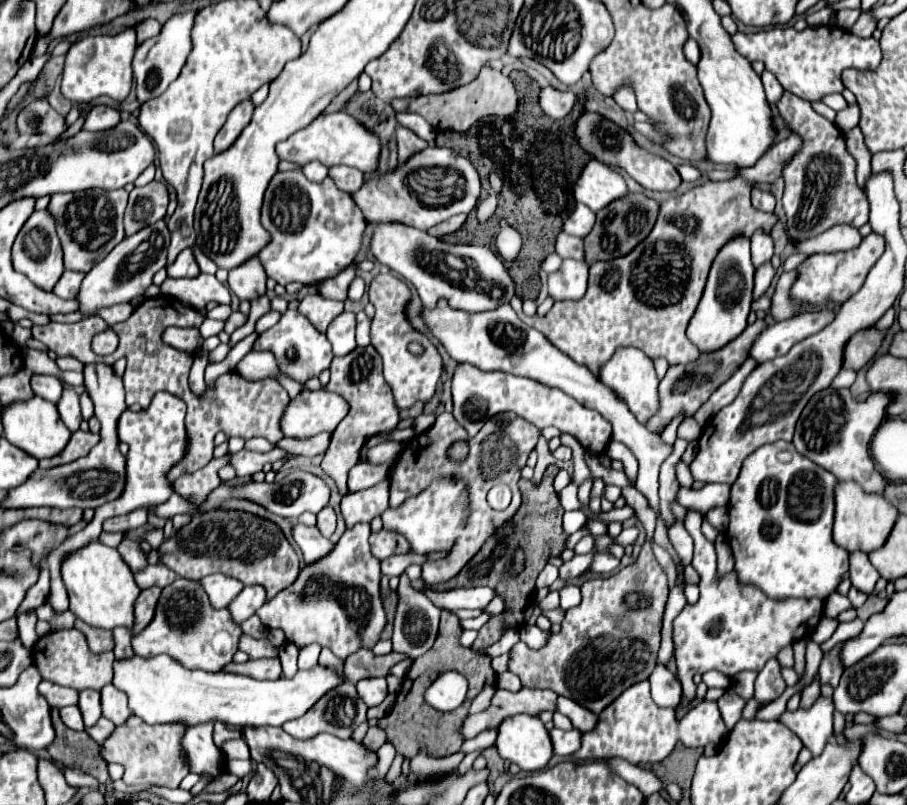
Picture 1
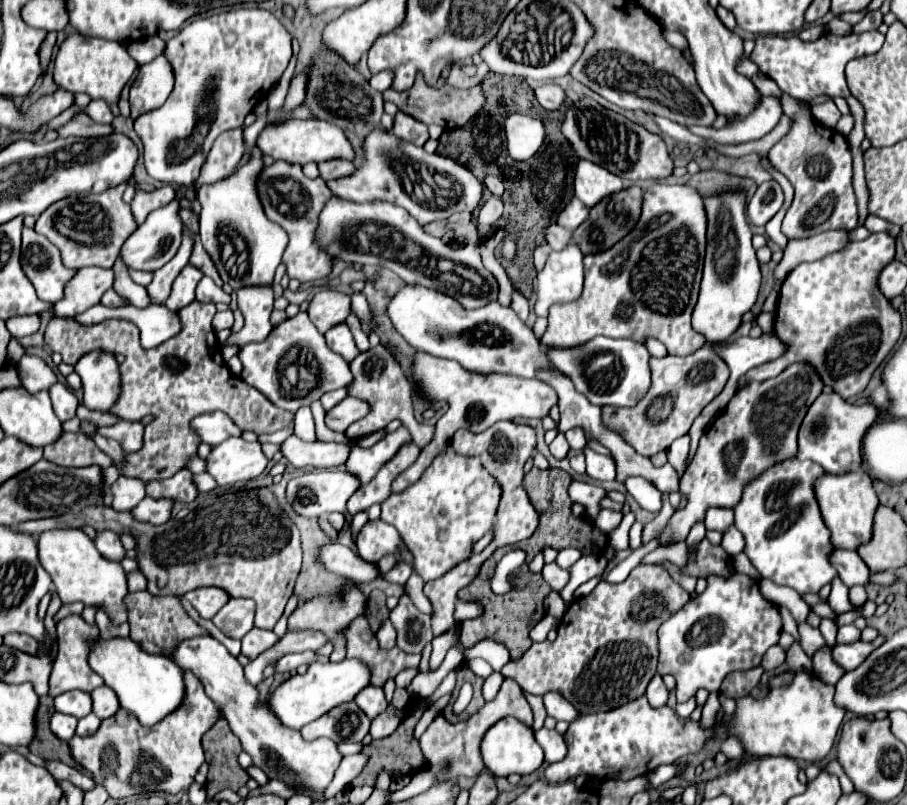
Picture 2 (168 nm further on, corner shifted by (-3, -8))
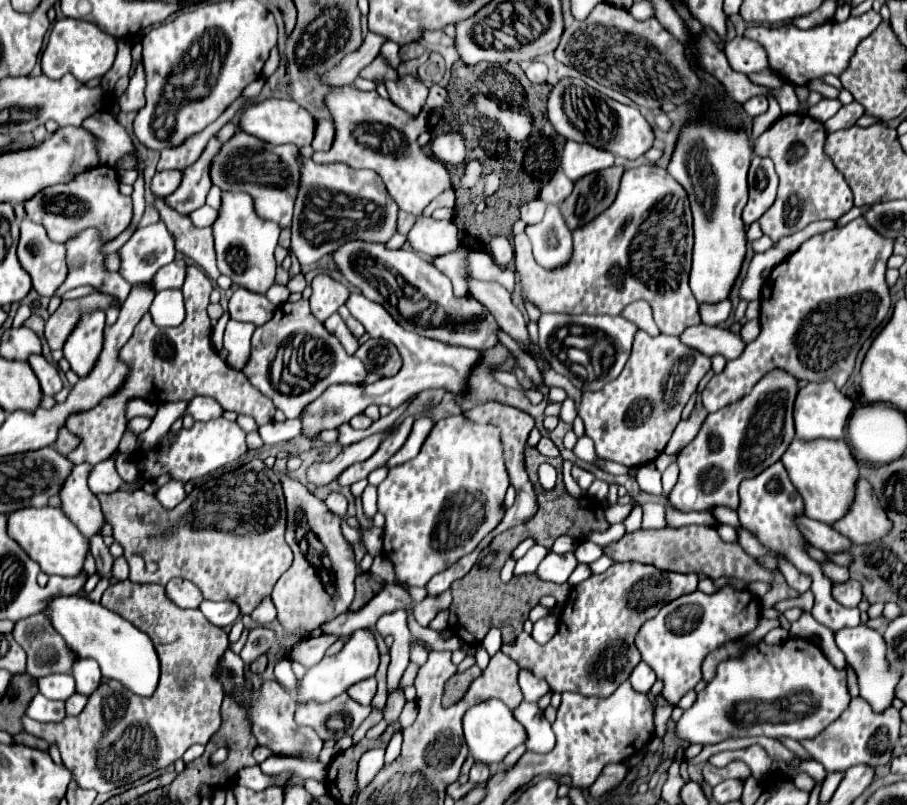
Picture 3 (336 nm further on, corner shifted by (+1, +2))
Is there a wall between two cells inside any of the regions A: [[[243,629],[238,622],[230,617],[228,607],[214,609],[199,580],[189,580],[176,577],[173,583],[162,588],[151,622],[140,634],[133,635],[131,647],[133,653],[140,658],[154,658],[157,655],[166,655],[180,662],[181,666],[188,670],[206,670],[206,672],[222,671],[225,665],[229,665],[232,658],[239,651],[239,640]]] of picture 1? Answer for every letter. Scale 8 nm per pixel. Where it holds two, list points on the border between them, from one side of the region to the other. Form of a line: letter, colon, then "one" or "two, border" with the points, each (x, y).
A: one

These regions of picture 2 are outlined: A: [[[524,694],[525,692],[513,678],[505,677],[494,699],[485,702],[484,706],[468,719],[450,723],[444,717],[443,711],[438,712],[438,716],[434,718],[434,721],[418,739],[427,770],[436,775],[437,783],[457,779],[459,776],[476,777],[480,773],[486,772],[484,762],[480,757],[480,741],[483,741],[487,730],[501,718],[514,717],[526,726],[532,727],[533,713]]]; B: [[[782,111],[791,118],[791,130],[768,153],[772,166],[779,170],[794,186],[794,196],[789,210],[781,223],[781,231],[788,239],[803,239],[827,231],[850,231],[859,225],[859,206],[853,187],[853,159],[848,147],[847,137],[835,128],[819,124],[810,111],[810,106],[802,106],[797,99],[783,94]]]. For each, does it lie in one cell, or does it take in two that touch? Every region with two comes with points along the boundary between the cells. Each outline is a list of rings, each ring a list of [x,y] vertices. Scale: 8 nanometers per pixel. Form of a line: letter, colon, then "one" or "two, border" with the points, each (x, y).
A: one
B: one

